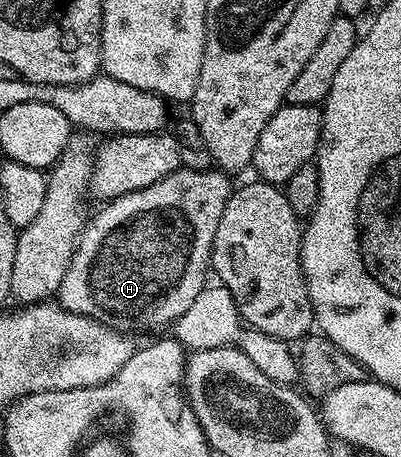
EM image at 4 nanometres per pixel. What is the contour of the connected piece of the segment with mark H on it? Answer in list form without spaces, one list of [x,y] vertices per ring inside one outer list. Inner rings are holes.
[[[180,167],[177,171],[173,171],[173,175],[161,179],[157,183],[149,183],[149,187],[141,187],[141,191],[126,193],[106,202],[102,206],[103,210],[96,217],[94,214],[88,220],[87,226],[83,228],[83,234],[79,237],[73,259],[65,271],[65,279],[61,279],[61,287],[57,294],[58,304],[77,315],[92,317],[101,323],[112,325],[115,329],[124,331],[135,331],[131,329],[163,329],[166,325],[168,328],[178,317],[185,315],[185,311],[193,303],[193,299],[197,299],[197,295],[201,295],[201,291],[208,284],[207,273],[209,277],[213,239],[217,235],[217,223],[221,223],[221,215],[225,211],[225,203],[231,198],[233,192],[231,181],[232,178],[228,174],[215,167],[205,171],[193,171],[192,169]]]

